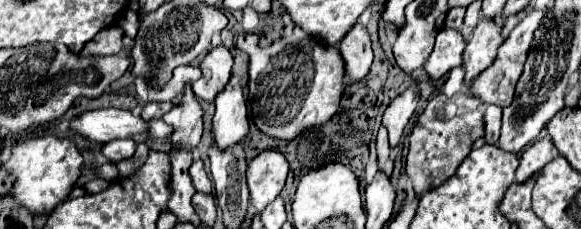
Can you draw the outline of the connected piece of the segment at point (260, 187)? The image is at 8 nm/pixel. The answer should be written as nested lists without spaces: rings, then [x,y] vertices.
[[[263,150],[247,168],[247,184],[251,202],[257,212],[271,204],[285,186],[289,162],[279,150]]]

